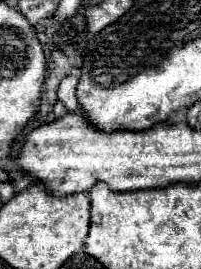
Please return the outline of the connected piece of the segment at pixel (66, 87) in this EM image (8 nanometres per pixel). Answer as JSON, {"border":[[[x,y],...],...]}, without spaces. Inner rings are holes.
{"border":[[[70,74],[60,82],[60,88],[58,88],[58,100],[66,106],[68,112],[78,112],[80,110],[78,100],[76,100],[76,84],[78,84],[78,76]]]}

